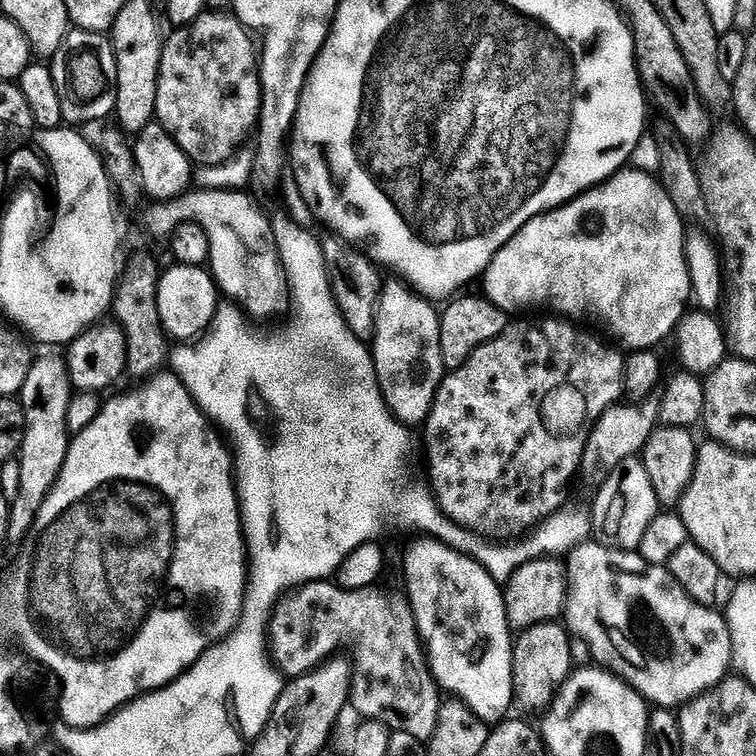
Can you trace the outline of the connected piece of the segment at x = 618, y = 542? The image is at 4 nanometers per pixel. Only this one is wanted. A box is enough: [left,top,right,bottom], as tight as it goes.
[590,458,661,552]

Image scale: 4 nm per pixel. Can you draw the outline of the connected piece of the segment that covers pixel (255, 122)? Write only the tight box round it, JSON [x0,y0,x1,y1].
[155,10,264,165]

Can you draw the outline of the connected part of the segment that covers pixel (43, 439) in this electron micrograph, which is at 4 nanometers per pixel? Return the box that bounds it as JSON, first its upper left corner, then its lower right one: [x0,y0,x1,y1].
[8,346,74,538]

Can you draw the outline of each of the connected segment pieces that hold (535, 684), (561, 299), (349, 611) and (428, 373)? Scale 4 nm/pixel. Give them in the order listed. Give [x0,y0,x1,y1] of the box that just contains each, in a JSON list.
[[512,622,574,710],[482,170,693,353],[270,580,442,742],[370,281,446,428]]

